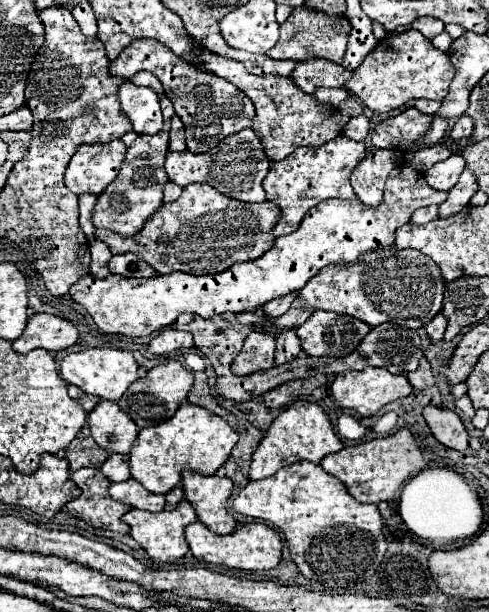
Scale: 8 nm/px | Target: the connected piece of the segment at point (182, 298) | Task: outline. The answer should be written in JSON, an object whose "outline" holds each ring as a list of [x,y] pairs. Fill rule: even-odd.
{"outline":[[[397,165],[385,183],[385,193],[383,193],[383,201],[377,207],[367,207],[363,203],[355,203],[355,201],[343,201],[343,199],[327,199],[321,201],[317,207],[309,209],[305,219],[301,221],[299,229],[291,235],[281,235],[277,237],[273,249],[269,249],[263,257],[259,257],[257,261],[247,261],[247,263],[235,263],[231,269],[217,273],[217,275],[189,275],[189,273],[171,273],[171,275],[155,275],[151,279],[127,279],[121,275],[109,275],[107,279],[95,279],[91,275],[81,277],[81,281],[77,281],[71,289],[69,295],[73,297],[73,301],[77,301],[79,305],[83,305],[93,319],[99,317],[101,323],[105,323],[101,327],[101,323],[97,325],[99,329],[105,329],[105,333],[119,333],[119,335],[127,335],[127,337],[149,337],[151,333],[171,325],[181,313],[195,313],[201,315],[203,319],[211,319],[213,315],[231,311],[231,313],[243,313],[243,311],[255,311],[257,307],[269,303],[271,299],[283,297],[291,291],[299,291],[303,289],[303,285],[315,277],[323,267],[337,263],[337,265],[351,265],[355,261],[359,261],[359,257],[365,251],[371,249],[383,249],[389,247],[395,239],[395,231],[397,227],[409,223],[411,215],[427,205],[441,205],[447,199],[445,191],[435,191],[427,185],[425,177],[421,173],[417,173],[413,167],[407,165]],[[105,299],[111,299],[111,305],[105,305],[105,311],[99,309],[97,305],[103,303]]]}

